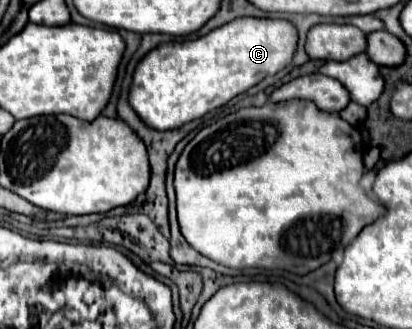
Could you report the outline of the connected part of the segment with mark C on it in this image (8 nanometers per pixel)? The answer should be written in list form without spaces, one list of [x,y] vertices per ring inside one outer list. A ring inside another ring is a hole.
[[[238,17],[204,37],[162,43],[138,63],[130,87],[130,105],[146,125],[158,131],[180,127],[226,105],[264,77],[282,71],[290,65],[296,45],[296,27],[286,19],[268,17]]]

